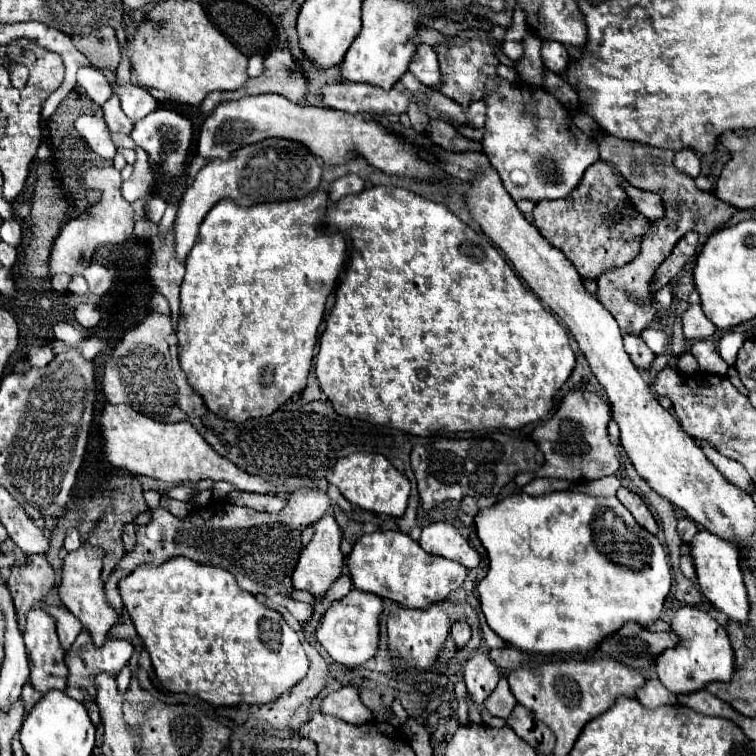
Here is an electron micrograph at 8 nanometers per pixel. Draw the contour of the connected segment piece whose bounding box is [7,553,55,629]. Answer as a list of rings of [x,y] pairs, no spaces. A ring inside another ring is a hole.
[[[47,555],[27,557],[25,565],[13,565],[9,569],[7,587],[13,595],[19,627],[25,629],[27,611],[39,603],[55,583],[55,573],[47,561]]]

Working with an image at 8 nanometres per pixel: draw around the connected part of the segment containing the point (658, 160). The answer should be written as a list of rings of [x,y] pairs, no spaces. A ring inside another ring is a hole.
[[[599,131],[595,135],[595,139],[599,145],[601,161],[615,165],[615,169],[633,187],[639,187],[641,191],[657,193],[665,205],[665,215],[657,221],[651,221],[651,229],[649,229],[649,235],[645,237],[645,241],[641,243],[639,257],[635,257],[623,269],[609,269],[609,273],[603,273],[597,279],[597,299],[615,317],[621,333],[639,335],[655,319],[655,315],[653,315],[653,309],[649,309],[649,305],[637,305],[637,301],[633,301],[633,297],[641,297],[641,301],[643,301],[643,297],[647,297],[651,293],[649,283],[653,279],[653,273],[665,261],[665,257],[671,255],[675,243],[685,233],[695,231],[699,235],[711,235],[713,231],[721,229],[733,217],[737,207],[727,205],[727,203],[719,201],[717,197],[713,197],[711,193],[697,189],[693,177],[675,169],[675,165],[673,165],[675,153],[671,149],[657,149],[657,147],[635,143],[635,141],[623,141],[623,139],[611,137],[607,133],[599,133]],[[629,291],[635,295],[627,297]]]

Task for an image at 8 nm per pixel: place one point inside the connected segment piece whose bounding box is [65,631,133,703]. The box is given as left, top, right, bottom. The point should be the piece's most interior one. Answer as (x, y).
(84, 660)

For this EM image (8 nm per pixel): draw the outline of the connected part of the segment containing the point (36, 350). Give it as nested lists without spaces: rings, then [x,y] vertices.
[[[49,345],[33,347],[29,351],[29,363],[31,363],[31,367],[45,367],[51,359],[53,359],[53,351],[51,351]]]

